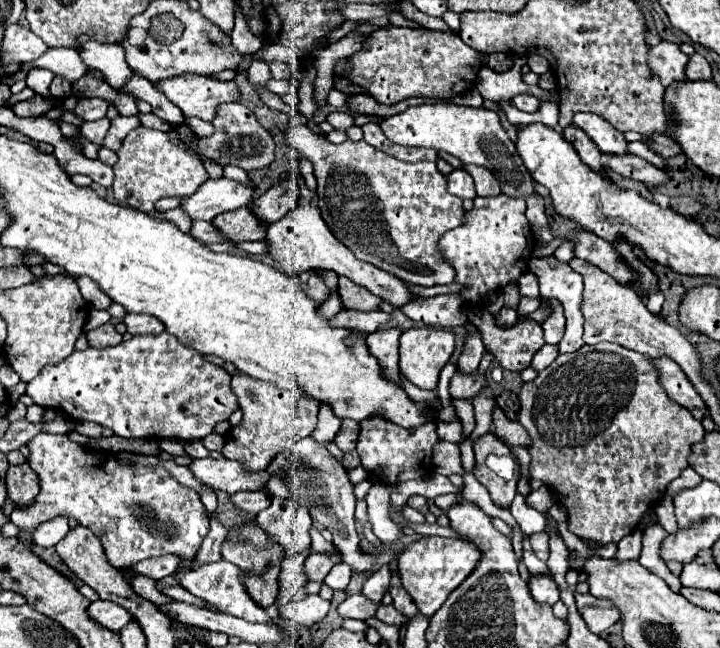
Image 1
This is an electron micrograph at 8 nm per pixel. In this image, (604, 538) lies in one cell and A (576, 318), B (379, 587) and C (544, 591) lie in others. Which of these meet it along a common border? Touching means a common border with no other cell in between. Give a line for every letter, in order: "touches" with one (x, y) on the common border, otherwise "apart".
A: touches (572, 351)
B: apart
C: apart

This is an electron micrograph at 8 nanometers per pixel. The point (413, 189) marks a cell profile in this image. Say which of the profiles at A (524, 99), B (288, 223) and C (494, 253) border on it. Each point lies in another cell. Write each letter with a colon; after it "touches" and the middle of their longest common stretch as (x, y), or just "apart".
A: apart
B: touches (352, 251)
C: touches (442, 250)

